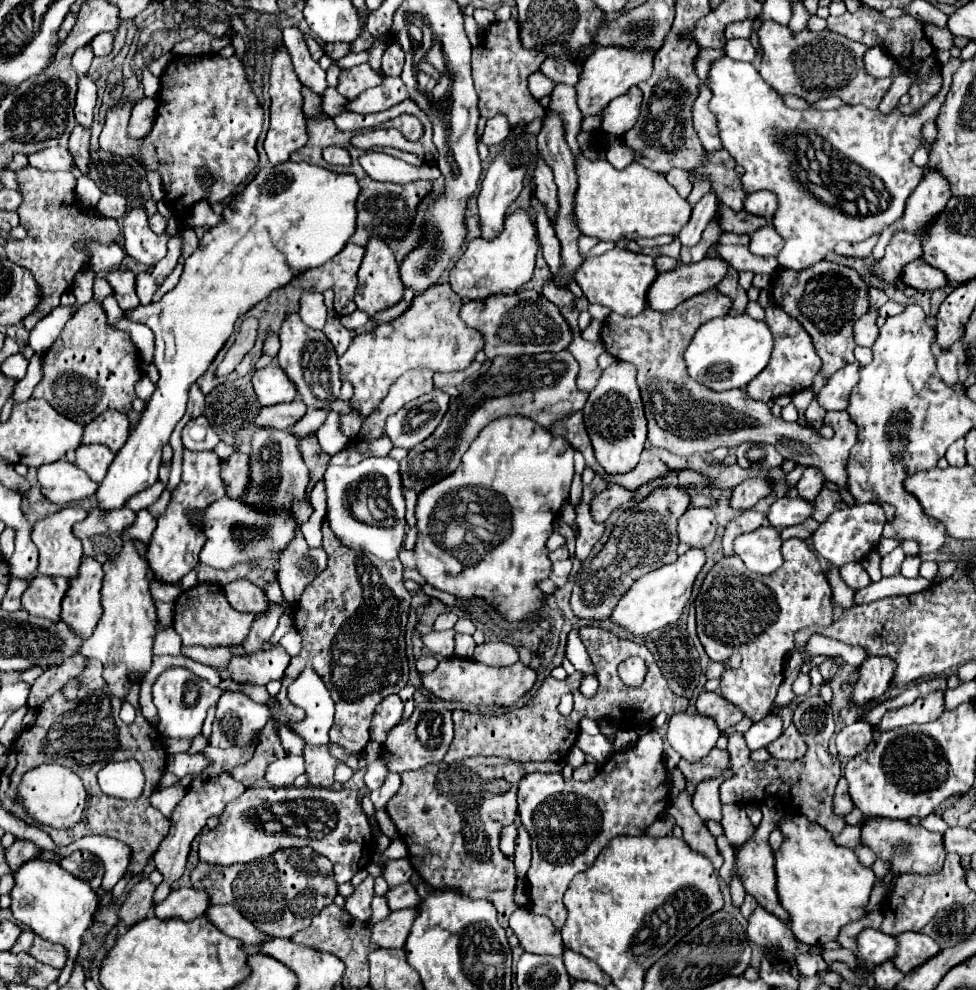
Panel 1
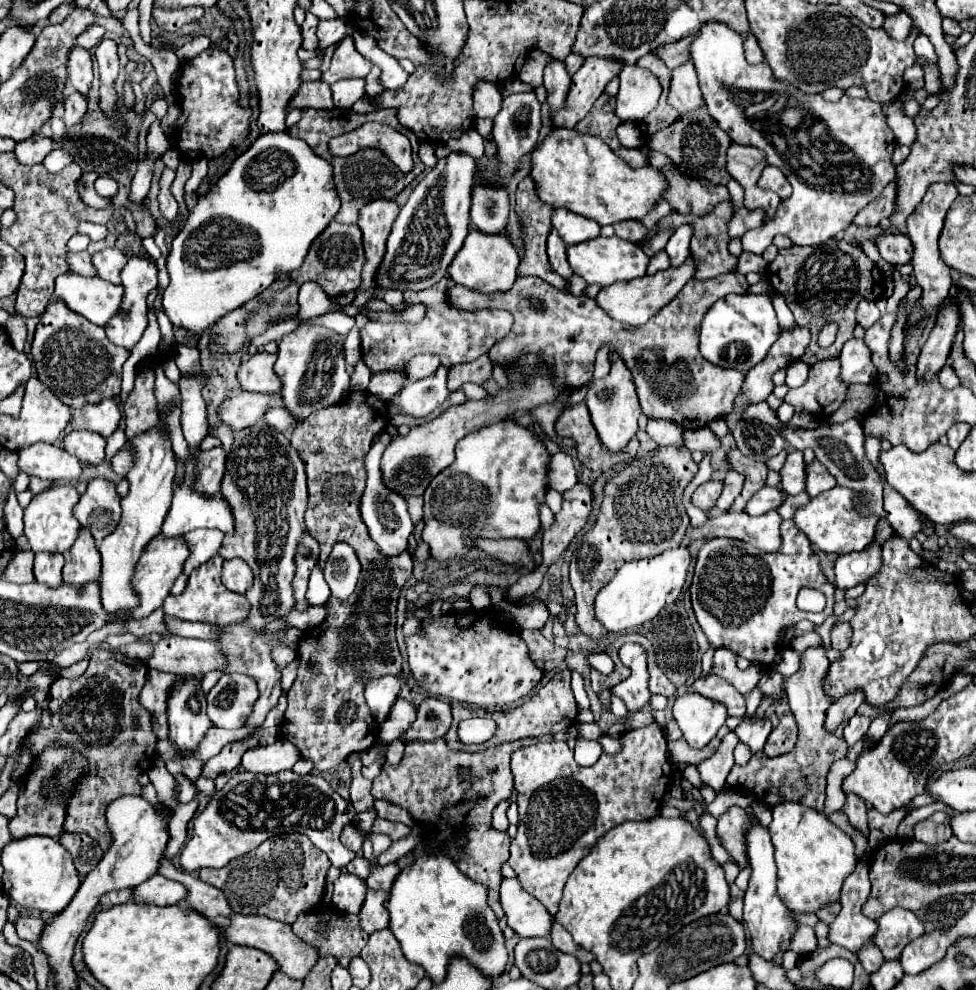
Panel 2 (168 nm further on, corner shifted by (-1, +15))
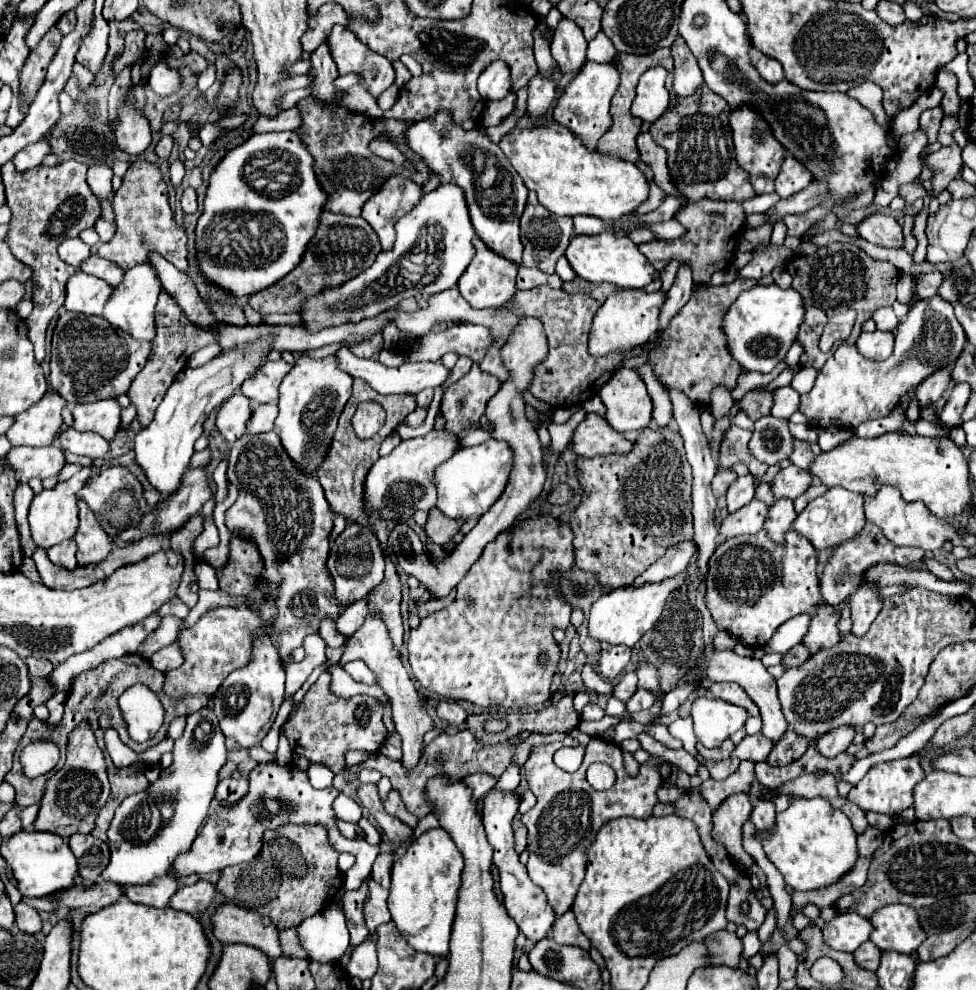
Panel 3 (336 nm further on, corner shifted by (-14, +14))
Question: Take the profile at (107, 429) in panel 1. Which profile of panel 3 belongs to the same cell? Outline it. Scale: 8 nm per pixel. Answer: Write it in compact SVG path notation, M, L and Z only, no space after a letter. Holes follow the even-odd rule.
M102 400L74 406L74 428L80 432L96 432L108 442L120 430L120 406L116 400Z

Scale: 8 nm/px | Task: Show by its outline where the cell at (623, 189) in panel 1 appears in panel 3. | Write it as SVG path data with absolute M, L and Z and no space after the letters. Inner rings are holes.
M558 122L512 128L500 140L500 148L524 180L526 188L536 192L538 202L558 216L586 214L612 220L636 210L638 204L648 198L648 182L634 164L622 158L588 152L584 144Z

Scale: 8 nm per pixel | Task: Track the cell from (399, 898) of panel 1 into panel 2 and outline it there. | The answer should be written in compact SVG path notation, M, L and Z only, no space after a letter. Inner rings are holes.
M389 863L385 867L377 867L371 871L371 875L367 877L367 885L371 889L383 889L389 891L393 885L393 879L397 879L397 873L401 873L401 869L395 863Z

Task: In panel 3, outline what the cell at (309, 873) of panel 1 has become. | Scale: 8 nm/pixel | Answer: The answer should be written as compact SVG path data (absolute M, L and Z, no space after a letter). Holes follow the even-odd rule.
M278 826L278 830L266 830L262 838L262 850L250 862L242 862L236 866L228 866L222 870L222 876L216 888L236 906L246 910L254 910L272 918L272 922L282 928L296 928L304 918L318 914L326 906L332 904L338 890L342 888L342 872L338 870L338 852L330 846L326 826Z

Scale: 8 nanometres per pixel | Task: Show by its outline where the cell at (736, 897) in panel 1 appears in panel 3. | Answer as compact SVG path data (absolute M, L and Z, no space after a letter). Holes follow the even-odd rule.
M748 932L748 934L742 938L742 942L744 942L744 950L742 950L742 952L744 952L746 958L750 958L752 954L758 954L760 948L762 948L756 932Z

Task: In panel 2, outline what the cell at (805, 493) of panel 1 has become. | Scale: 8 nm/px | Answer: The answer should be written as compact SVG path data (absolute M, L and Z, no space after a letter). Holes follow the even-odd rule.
M791 451L781 469L781 489L787 495L797 495L805 491L805 481L807 481L807 473L805 473L803 453Z

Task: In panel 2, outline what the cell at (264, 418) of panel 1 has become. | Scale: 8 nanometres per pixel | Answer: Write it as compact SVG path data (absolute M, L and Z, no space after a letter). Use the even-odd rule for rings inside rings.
M243 391L237 397L231 397L229 401L219 407L219 415L225 423L229 423L235 431L245 429L261 421L269 409L269 403L281 399L279 393L247 393Z

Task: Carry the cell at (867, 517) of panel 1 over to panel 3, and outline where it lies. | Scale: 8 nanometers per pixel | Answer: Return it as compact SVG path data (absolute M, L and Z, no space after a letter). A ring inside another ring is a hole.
M830 488L824 496L812 500L794 520L794 530L810 540L810 544L816 550L834 548L850 538L854 538L866 524L864 510L862 510L864 498L860 494L842 490L842 488Z

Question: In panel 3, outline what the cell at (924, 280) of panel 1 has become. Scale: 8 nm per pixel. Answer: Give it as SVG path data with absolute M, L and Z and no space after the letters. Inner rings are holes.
M882 212L870 214L856 228L858 228L858 234L872 244L878 244L878 246L884 246L884 248L904 244L902 226L890 214L882 214Z

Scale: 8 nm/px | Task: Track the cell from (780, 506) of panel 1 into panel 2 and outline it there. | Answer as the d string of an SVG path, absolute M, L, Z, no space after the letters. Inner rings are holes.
M763 487L761 491L757 491L751 501L747 503L745 511L749 515L765 515L777 507L781 507L781 501L785 499L785 493L781 493L779 487Z

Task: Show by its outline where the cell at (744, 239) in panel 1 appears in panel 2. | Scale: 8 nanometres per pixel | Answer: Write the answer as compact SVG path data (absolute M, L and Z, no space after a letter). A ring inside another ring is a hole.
M745 207L737 209L729 221L729 235L731 237L741 237L745 231L755 229L763 223L765 215L761 211L749 211Z

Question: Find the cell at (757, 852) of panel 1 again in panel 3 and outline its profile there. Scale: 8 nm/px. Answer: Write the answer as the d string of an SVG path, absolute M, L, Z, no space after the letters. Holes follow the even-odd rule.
M732 794L728 796L714 812L714 826L712 826L712 838L726 848L726 852L742 866L750 868L754 860L750 854L742 848L742 824L750 818L752 804L748 794Z

